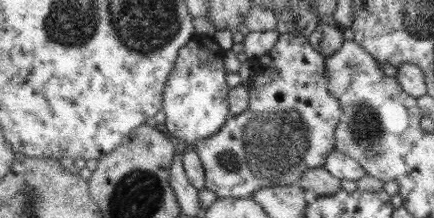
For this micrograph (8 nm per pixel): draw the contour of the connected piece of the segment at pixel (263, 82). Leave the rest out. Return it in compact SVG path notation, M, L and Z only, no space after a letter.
M278 33L273 47L271 47L265 55L249 60L253 76L251 80L251 88L249 88L248 91L247 109L237 115L232 115L225 121L222 127L214 133L214 135L205 137L203 140L199 140L195 143L194 150L196 151L197 156L199 156L201 166L203 166L205 188L212 191L216 197L219 198L249 198L251 193L257 191L257 189L295 184L297 183L301 172L322 167L325 157L329 155L328 153L331 150L335 150L333 130L338 124L340 116L339 102L336 101L332 95L329 95L326 88L326 77L324 76L325 57L325 55L317 53L317 51L311 47L311 44L305 36L302 36L299 33Z

